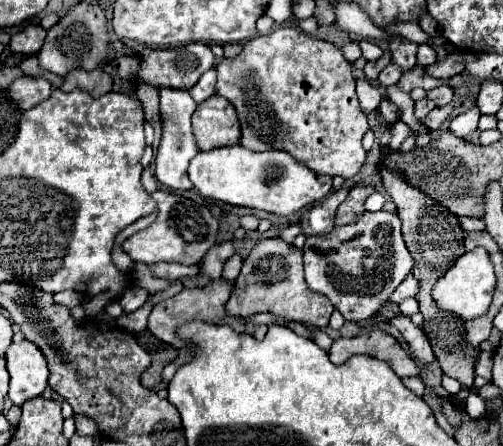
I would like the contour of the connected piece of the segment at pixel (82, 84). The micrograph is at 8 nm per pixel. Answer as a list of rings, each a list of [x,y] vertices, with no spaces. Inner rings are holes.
[[[102,68],[94,70],[94,72],[74,70],[66,76],[66,80],[62,84],[62,90],[72,92],[72,90],[80,88],[80,90],[86,90],[92,98],[100,98],[100,96],[104,96],[106,92],[112,90],[112,84],[114,84],[112,76],[108,72],[104,72]]]

